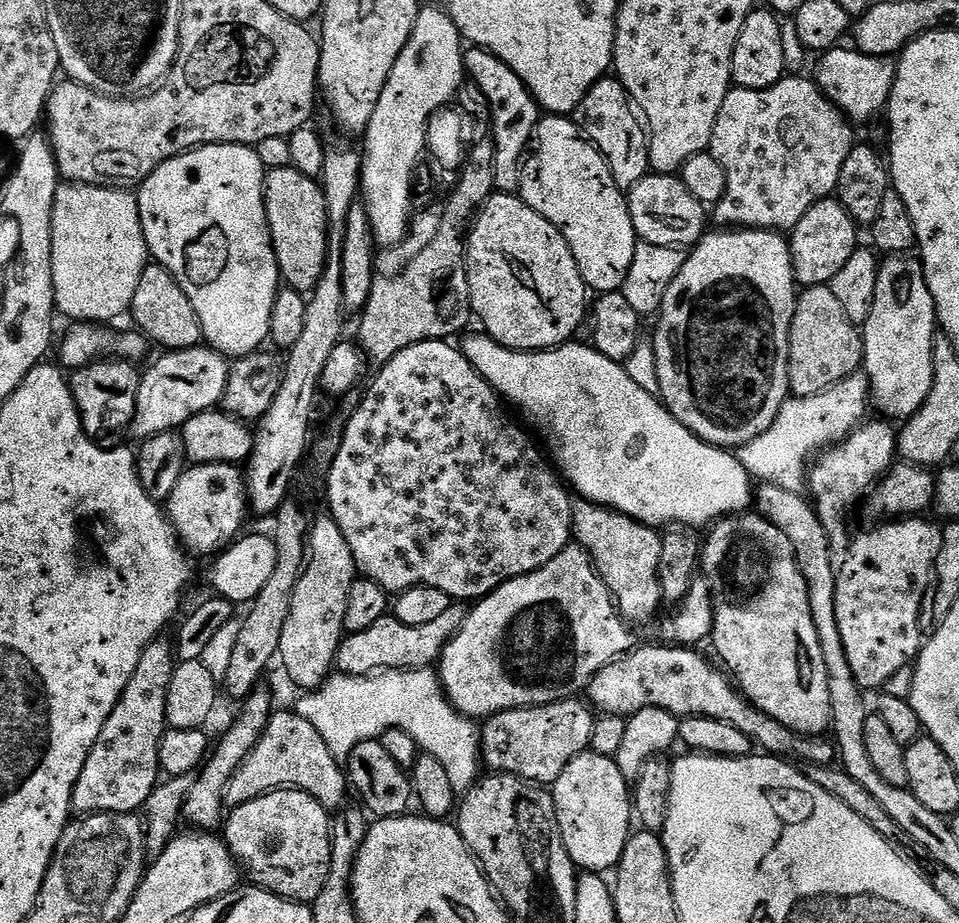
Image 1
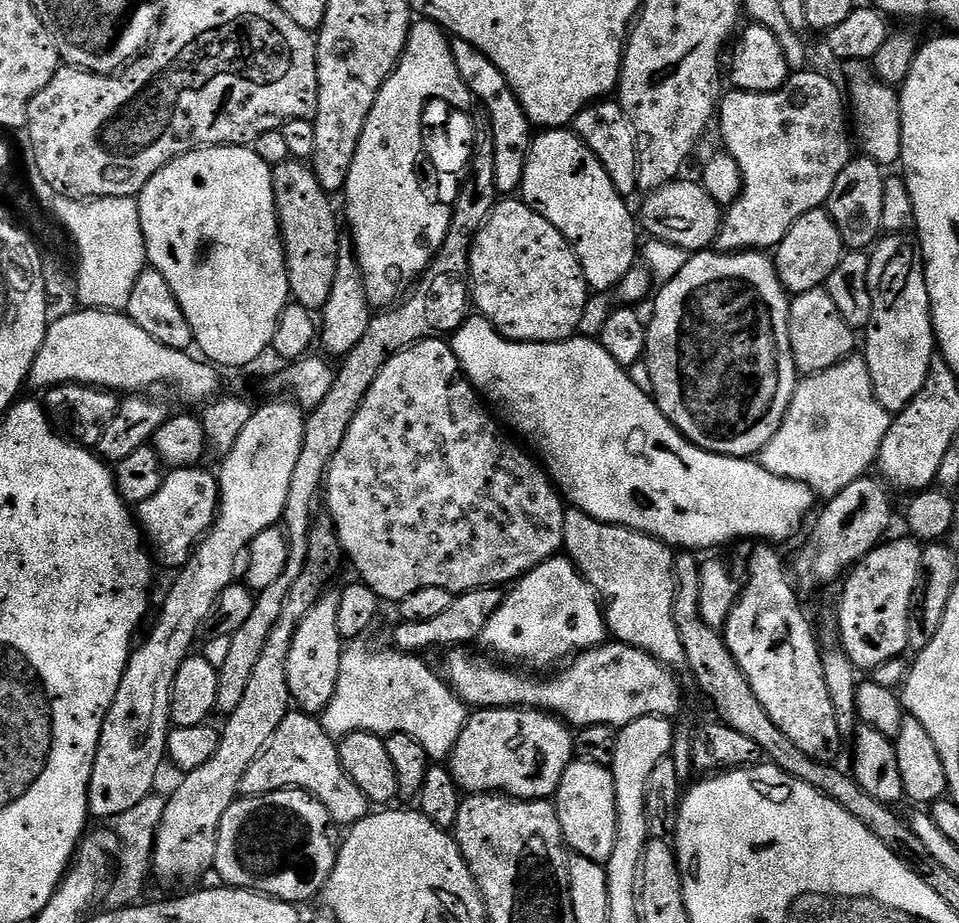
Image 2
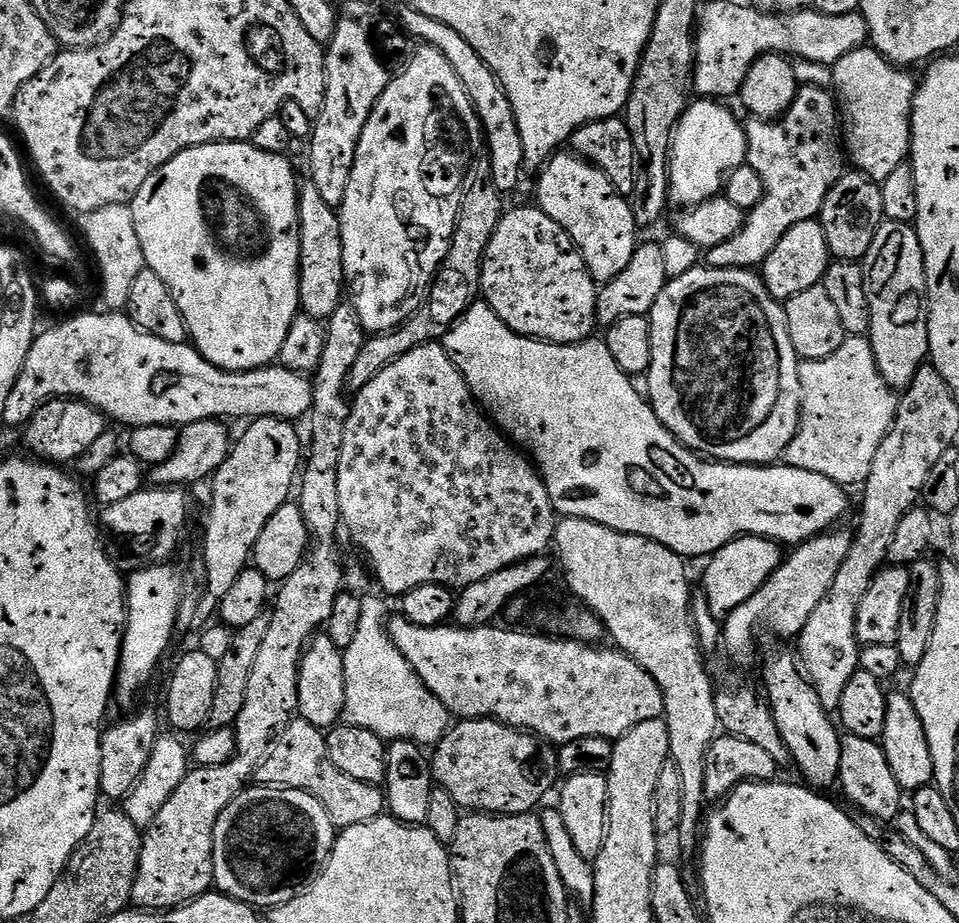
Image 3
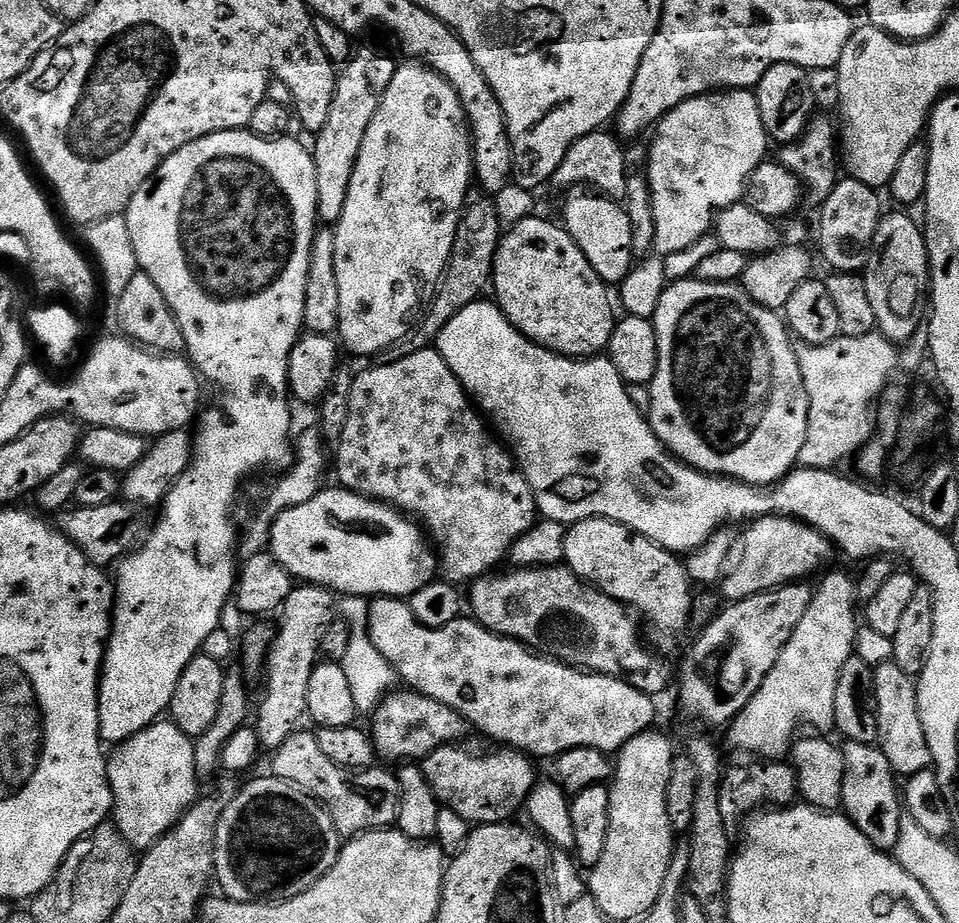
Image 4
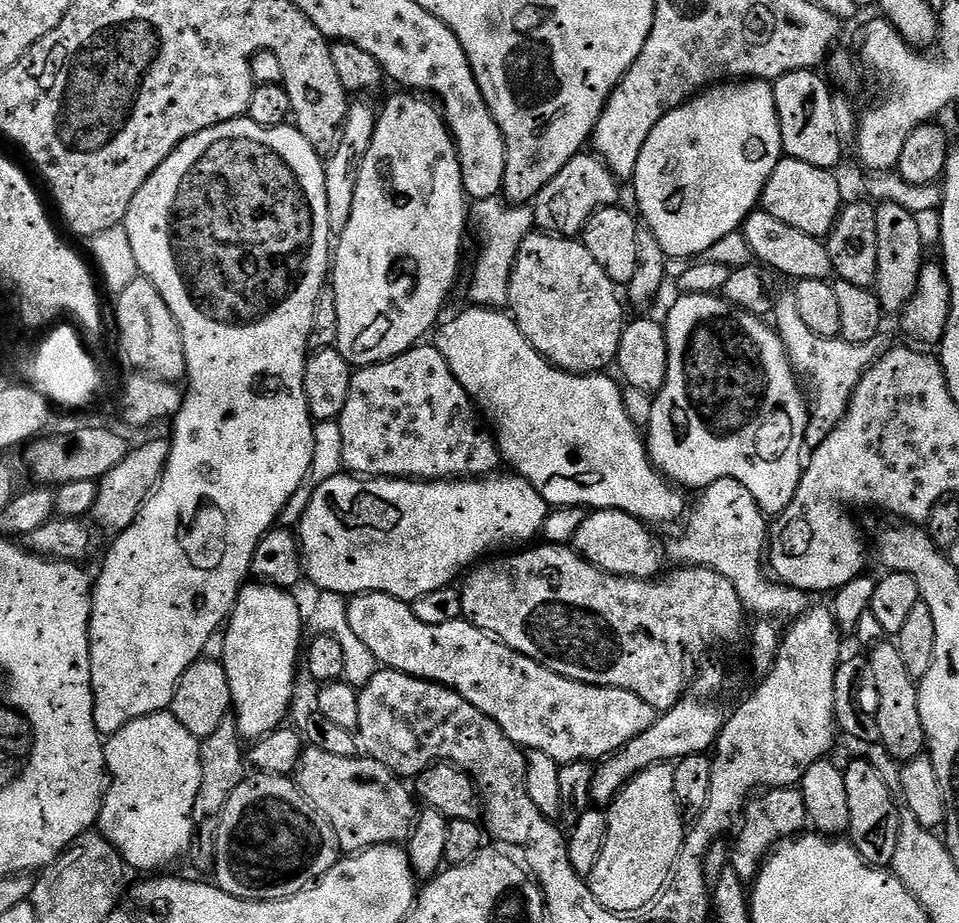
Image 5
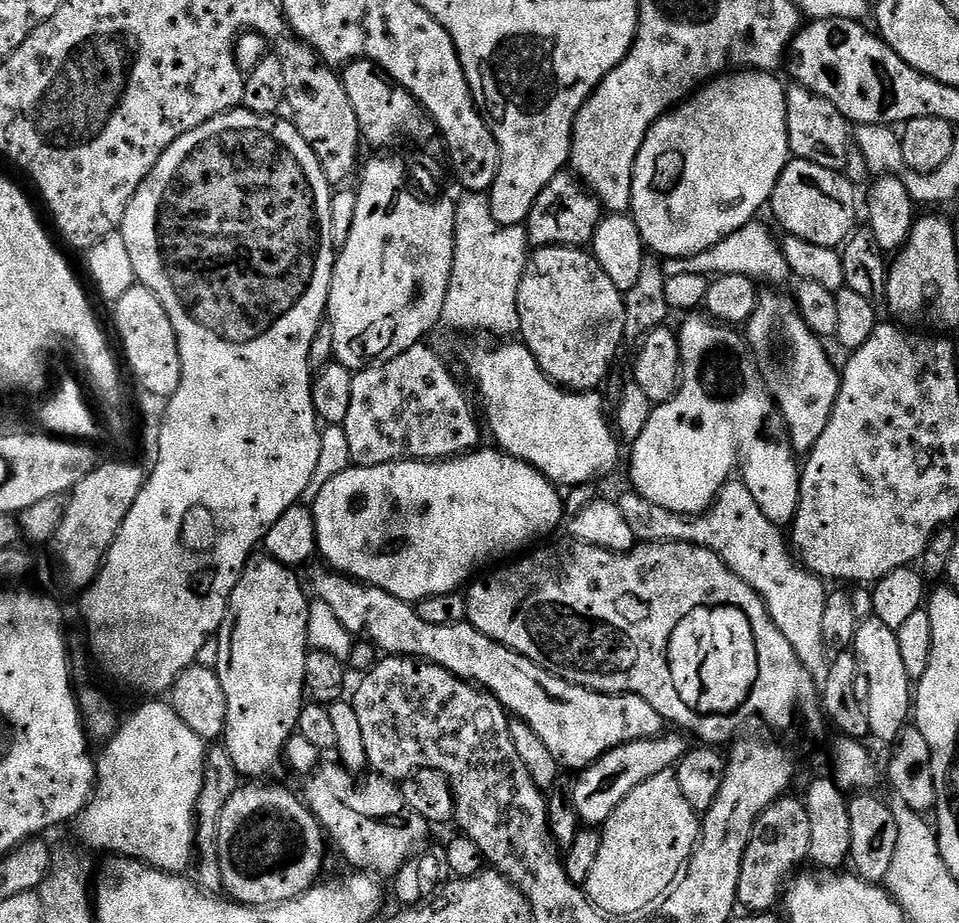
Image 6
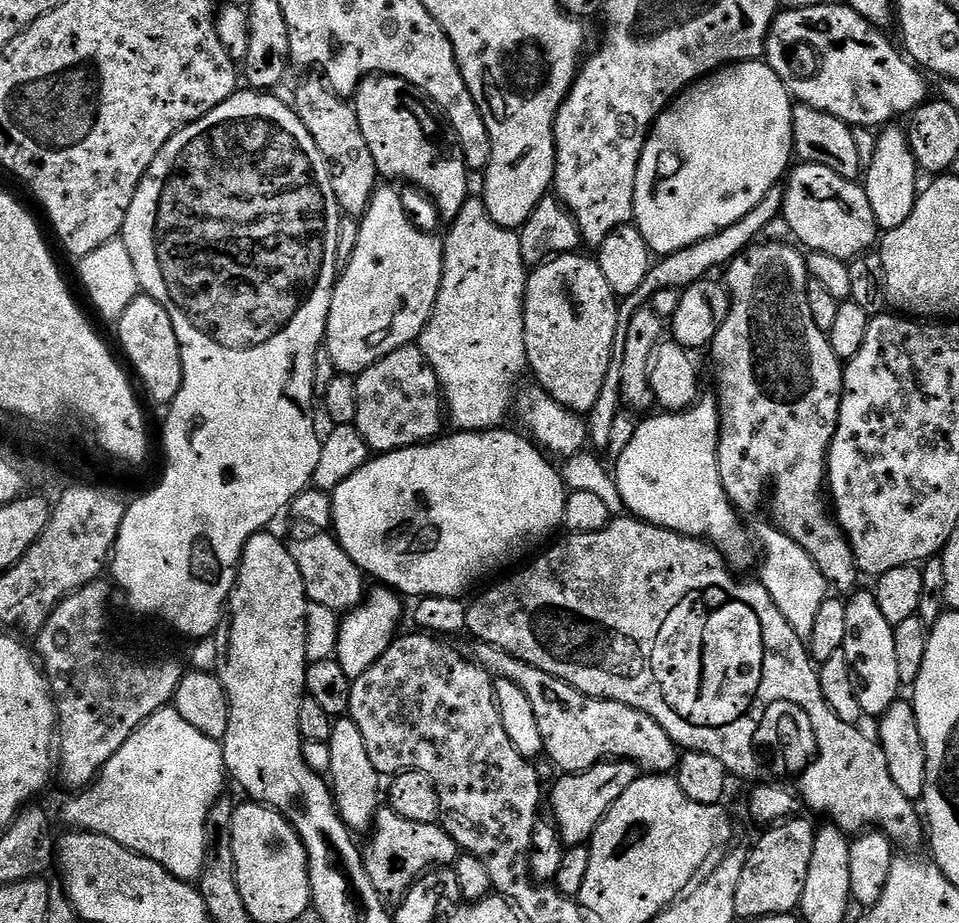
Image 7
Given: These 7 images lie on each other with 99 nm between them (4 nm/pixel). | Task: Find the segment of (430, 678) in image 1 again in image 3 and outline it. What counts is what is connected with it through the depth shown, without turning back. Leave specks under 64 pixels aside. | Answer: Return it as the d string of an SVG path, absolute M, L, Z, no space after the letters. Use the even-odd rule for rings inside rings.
M383 595L380 596L363 597L358 634L354 642L343 649L346 674L343 723L362 726L362 730L370 730L386 742L413 740L421 746L434 746L448 733L448 707L437 696L430 694L422 678L418 678L410 662L406 662L402 650L392 641L392 635L388 632L389 601Z

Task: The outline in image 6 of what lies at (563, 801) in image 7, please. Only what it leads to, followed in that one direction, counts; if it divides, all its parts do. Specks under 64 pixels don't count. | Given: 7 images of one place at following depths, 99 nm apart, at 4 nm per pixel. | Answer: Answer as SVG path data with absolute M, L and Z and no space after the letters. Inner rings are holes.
M679 731L670 732L653 736L651 740L619 744L614 750L602 754L575 777L572 786L574 806L580 815L581 825L603 826L610 814L614 814L618 802L622 802L626 794L634 790L634 786L646 782L646 778L654 778L654 774L662 774L662 770L675 769L676 763L688 752L690 744Z

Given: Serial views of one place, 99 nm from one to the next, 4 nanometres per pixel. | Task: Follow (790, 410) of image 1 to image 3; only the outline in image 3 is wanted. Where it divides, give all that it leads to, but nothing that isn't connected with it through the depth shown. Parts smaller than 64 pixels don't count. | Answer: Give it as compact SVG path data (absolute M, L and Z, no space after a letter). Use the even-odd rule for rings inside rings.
M848 336L830 358L800 360L800 428L783 459L790 468L822 474L835 484L863 485L874 466L878 446L882 446L886 434L894 426L899 405L897 389L891 388L878 370L871 339L868 336Z

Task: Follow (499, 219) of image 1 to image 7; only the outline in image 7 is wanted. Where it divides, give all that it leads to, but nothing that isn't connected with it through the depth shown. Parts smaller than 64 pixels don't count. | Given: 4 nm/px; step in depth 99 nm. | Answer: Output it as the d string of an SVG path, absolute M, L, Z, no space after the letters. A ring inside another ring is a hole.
M580 255L553 256L527 273L524 285L524 337L528 366L531 375L536 375L535 383L566 410L588 414L598 402L603 383L606 382L611 347L614 346L614 334L618 327L619 303L599 263L593 257L591 260L588 256Z

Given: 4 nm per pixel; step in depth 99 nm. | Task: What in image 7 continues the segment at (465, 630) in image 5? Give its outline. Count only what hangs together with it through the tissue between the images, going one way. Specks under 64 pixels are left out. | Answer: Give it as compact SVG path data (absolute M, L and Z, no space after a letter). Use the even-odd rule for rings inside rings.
M316 530L312 536L304 536L301 540L291 541L292 557L298 563L303 586L309 603L326 606L326 610L334 610L337 614L347 614L366 599L366 577L364 571L354 563L350 554L342 550L335 535L328 530ZM480 642L475 646L476 663L491 672L493 677L514 682L524 691L526 698L530 698L547 759L552 759L561 768L561 773L585 772L605 760L630 760L637 769L648 774L675 773L681 753L670 734L666 734L666 730L662 730L650 714L622 702L593 700L590 696L583 696L564 680L554 678L492 644Z

